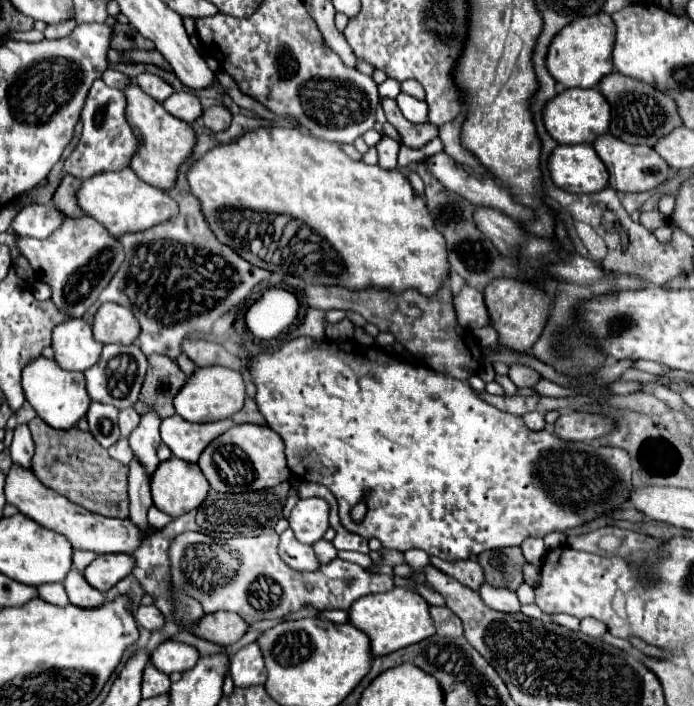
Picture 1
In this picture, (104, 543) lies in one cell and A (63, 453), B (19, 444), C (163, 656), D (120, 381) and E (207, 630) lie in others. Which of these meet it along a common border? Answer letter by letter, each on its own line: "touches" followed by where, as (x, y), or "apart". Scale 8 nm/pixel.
A: touches (73, 501)
B: touches (20, 466)
C: apart
D: apart
E: apart

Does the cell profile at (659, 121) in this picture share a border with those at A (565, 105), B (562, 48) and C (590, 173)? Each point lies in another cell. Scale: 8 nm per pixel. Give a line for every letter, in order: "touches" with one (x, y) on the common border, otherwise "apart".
A: touches (609, 105)
B: touches (603, 77)
C: apart

